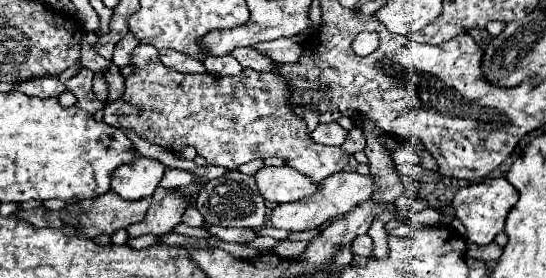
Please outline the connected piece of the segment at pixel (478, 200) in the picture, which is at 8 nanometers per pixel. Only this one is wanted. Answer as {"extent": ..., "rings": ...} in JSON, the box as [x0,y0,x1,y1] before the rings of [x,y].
{"extent":[453,178,517,246],"rings":[[[493,178],[493,180],[485,180],[485,182],[479,182],[479,184],[471,184],[471,186],[463,186],[455,198],[453,198],[453,208],[455,212],[459,214],[459,220],[461,224],[465,226],[465,236],[469,242],[473,244],[479,244],[479,246],[485,246],[485,244],[491,244],[493,238],[503,232],[505,228],[505,218],[511,210],[511,206],[517,202],[517,194],[515,194],[515,188],[505,180],[505,178]]]}

